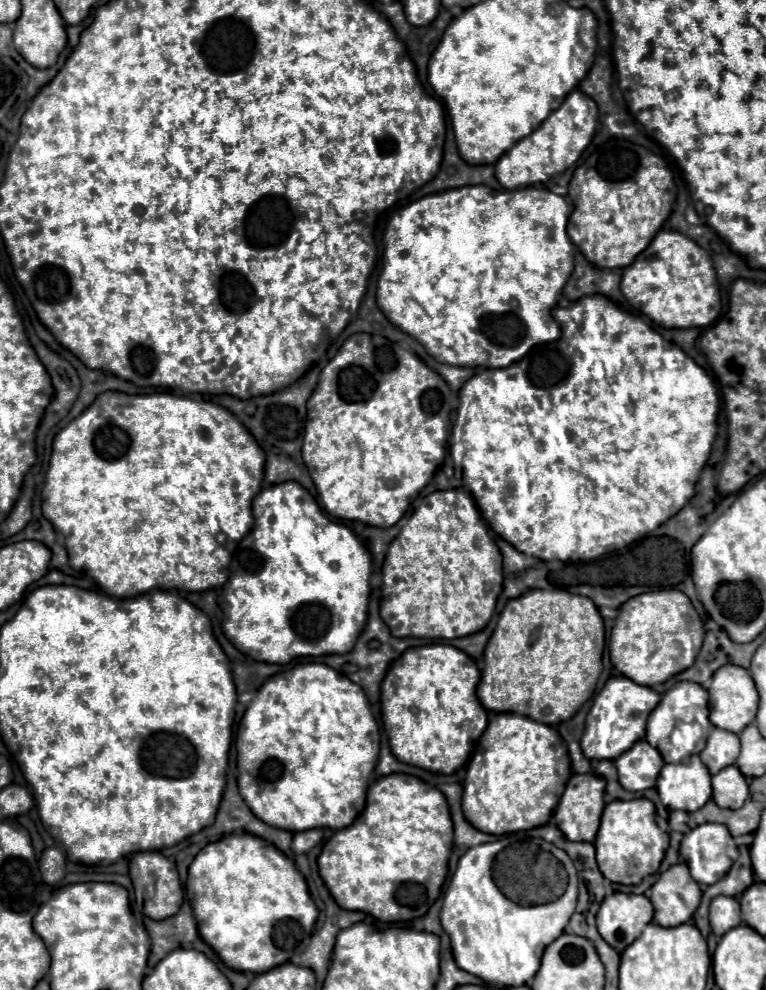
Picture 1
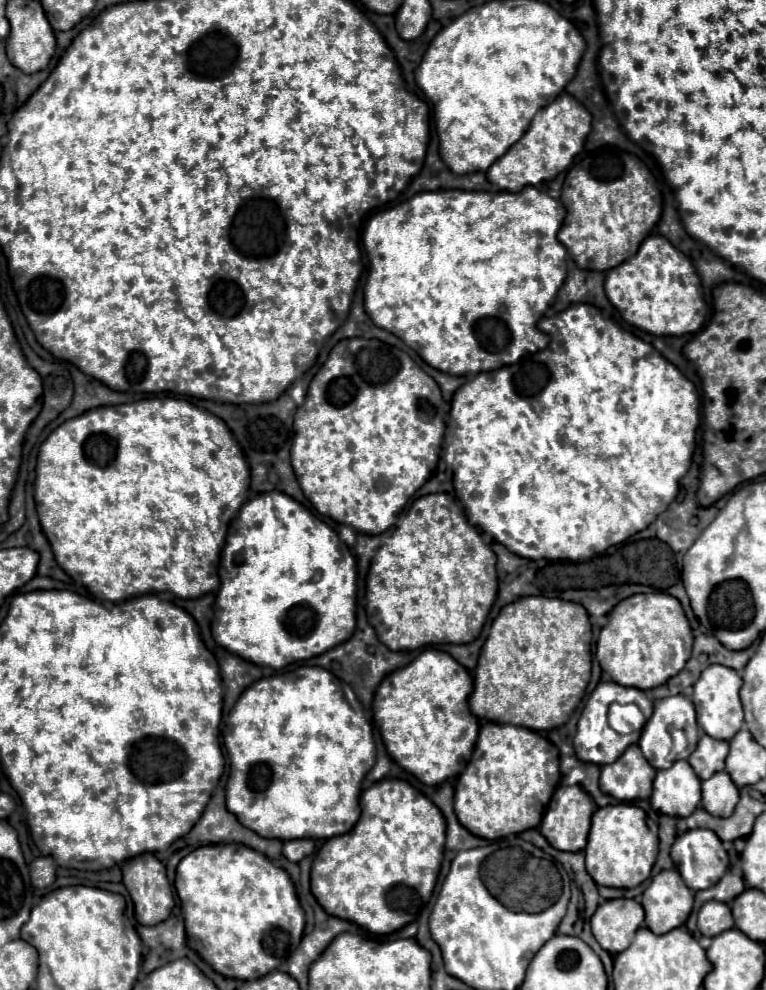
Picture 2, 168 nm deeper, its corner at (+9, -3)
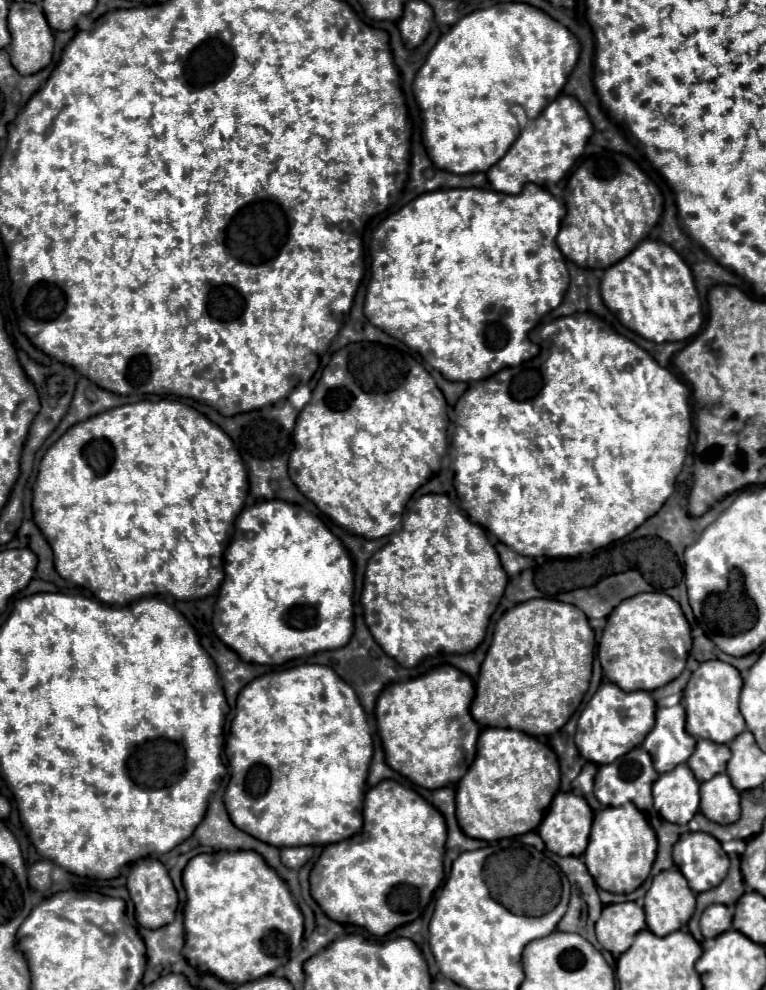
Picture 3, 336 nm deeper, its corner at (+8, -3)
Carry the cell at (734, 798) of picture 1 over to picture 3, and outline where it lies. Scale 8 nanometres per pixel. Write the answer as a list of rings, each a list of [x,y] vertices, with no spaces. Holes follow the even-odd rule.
[[[726,774],[700,784],[700,812],[716,824],[734,824],[740,818],[740,792]]]

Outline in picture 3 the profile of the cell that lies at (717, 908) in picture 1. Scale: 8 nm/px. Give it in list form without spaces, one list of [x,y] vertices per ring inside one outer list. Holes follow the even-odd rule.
[[[708,906],[700,918],[704,938],[716,938],[732,928],[732,910],[728,906]]]

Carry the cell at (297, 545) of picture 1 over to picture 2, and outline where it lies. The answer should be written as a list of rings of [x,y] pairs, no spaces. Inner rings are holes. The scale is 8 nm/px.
[[[273,490],[273,492],[263,492],[245,502],[239,510],[239,516],[231,522],[231,530],[227,536],[227,544],[221,554],[221,564],[219,564],[219,576],[221,576],[221,588],[216,594],[216,609],[214,620],[212,621],[212,633],[215,642],[223,646],[225,650],[241,656],[243,660],[249,660],[253,664],[267,664],[271,668],[283,668],[289,662],[295,660],[305,660],[311,656],[319,656],[337,644],[345,642],[353,630],[355,630],[355,590],[357,590],[357,568],[355,568],[355,558],[349,552],[349,548],[339,540],[337,532],[329,528],[323,520],[319,520],[311,510],[307,510],[303,504],[293,500],[291,496]]]

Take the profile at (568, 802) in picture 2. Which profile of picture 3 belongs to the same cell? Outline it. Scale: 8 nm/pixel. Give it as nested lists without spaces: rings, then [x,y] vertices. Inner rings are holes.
[[[560,792],[554,796],[538,834],[546,848],[558,856],[580,856],[588,846],[592,810],[582,796]]]

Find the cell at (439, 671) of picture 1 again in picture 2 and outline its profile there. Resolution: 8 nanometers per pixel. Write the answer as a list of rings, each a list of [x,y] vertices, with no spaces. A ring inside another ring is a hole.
[[[425,650],[413,662],[395,670],[383,678],[375,692],[375,724],[381,728],[381,736],[389,756],[407,772],[417,776],[423,784],[441,784],[449,778],[459,776],[473,752],[479,720],[469,710],[469,694],[473,690],[473,678],[451,654],[441,650]]]

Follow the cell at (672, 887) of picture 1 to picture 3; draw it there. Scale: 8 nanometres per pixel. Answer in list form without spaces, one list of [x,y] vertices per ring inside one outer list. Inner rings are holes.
[[[678,868],[664,870],[658,876],[654,876],[650,890],[644,896],[644,912],[646,912],[646,926],[656,936],[668,936],[688,924],[696,908],[696,894],[688,888],[686,878],[680,874]]]

